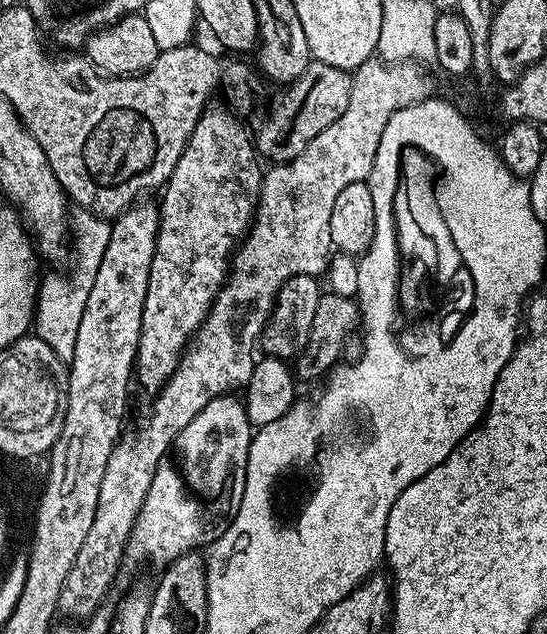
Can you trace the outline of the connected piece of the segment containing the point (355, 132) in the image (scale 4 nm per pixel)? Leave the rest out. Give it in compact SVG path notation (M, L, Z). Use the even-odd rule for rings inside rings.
M381 58L365 60L359 68L355 68L350 81L352 94L348 98L348 107L332 126L327 126L296 158L287 164L274 164L262 177L262 189L258 191L258 207L254 209L254 219L250 231L239 243L231 261L226 283L218 291L214 306L206 315L206 320L194 333L185 352L182 353L176 370L166 379L166 383L158 389L153 397L154 405L150 408L150 416L139 422L138 428L127 427L114 444L112 454L108 454L108 466L104 466L104 478L100 478L100 498L96 502L96 518L92 518L92 526L84 537L84 546L80 546L80 554L76 554L76 562L72 562L72 570L68 570L68 578L64 578L64 590L60 590L58 612L66 616L82 616L89 618L99 611L102 599L114 580L118 570L118 562L122 562L126 549L126 539L138 517L138 510L152 484L152 478L160 466L162 459L171 451L174 439L216 398L245 389L252 378L252 370L256 363L254 348L259 347L262 331L274 311L274 300L278 296L280 286L288 278L296 274L308 274L321 277L326 268L326 259L332 253L330 243L330 223L332 222L332 206L336 202L340 190L348 186L348 182L369 181L372 162L376 162L376 150L380 150L380 134L384 134L384 126L388 118L396 110L406 108L409 104L418 104L422 100L431 99L435 95L434 80L426 73L422 64L413 64L409 58L397 62L387 62Z

